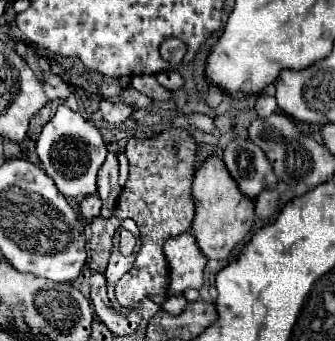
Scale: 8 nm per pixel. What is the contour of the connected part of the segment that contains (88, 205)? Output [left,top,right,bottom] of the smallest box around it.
[79,196,101,224]

